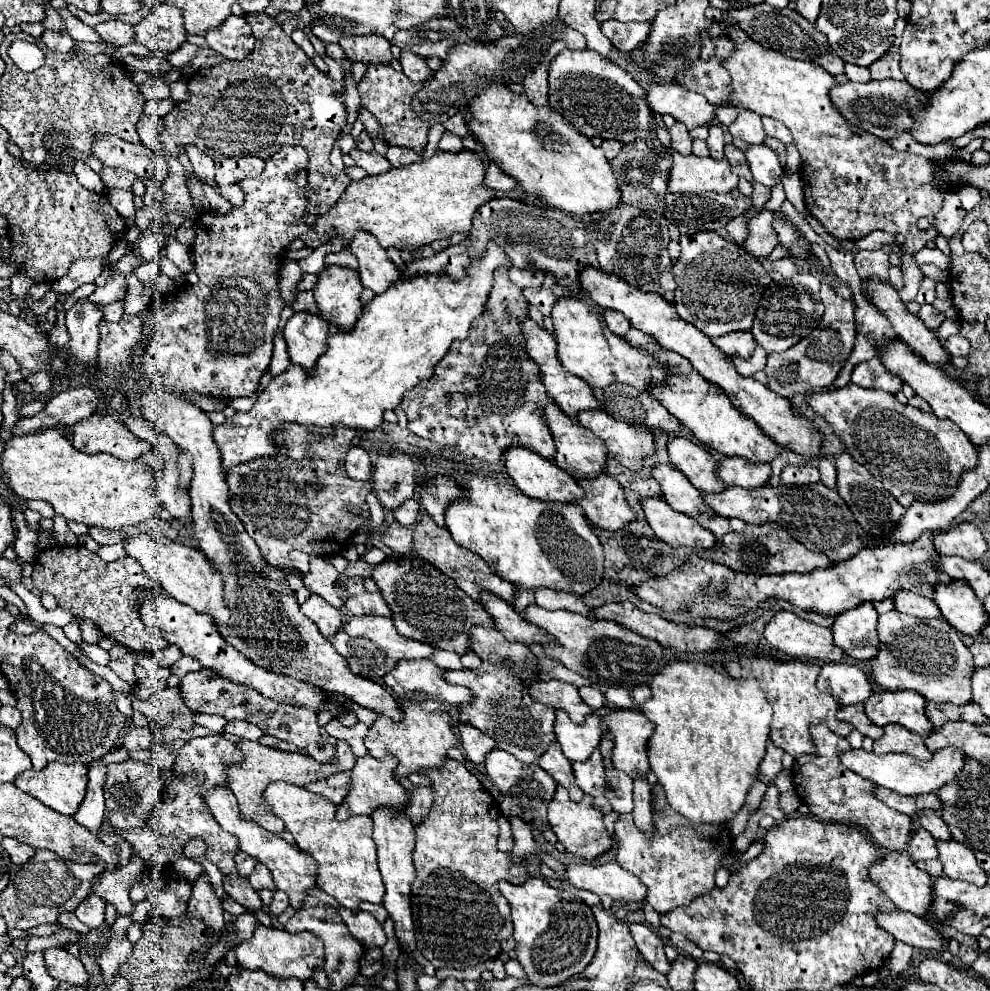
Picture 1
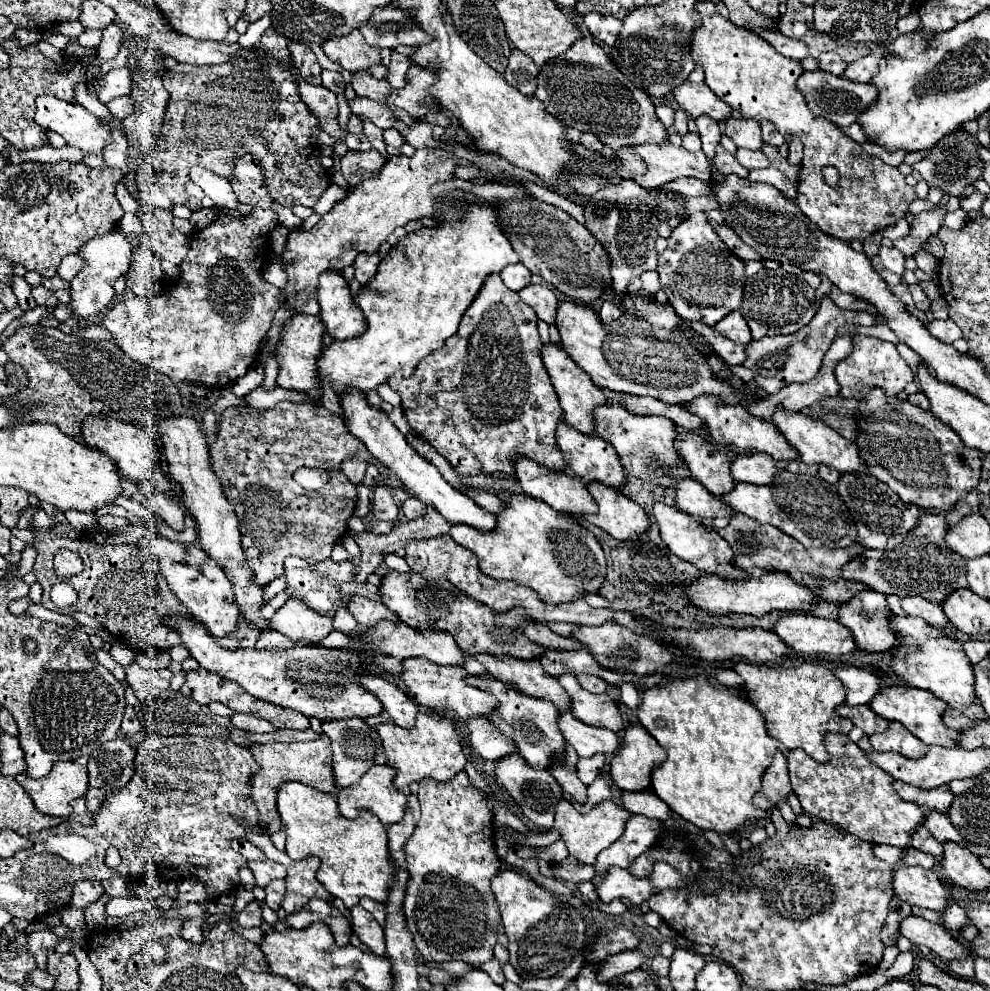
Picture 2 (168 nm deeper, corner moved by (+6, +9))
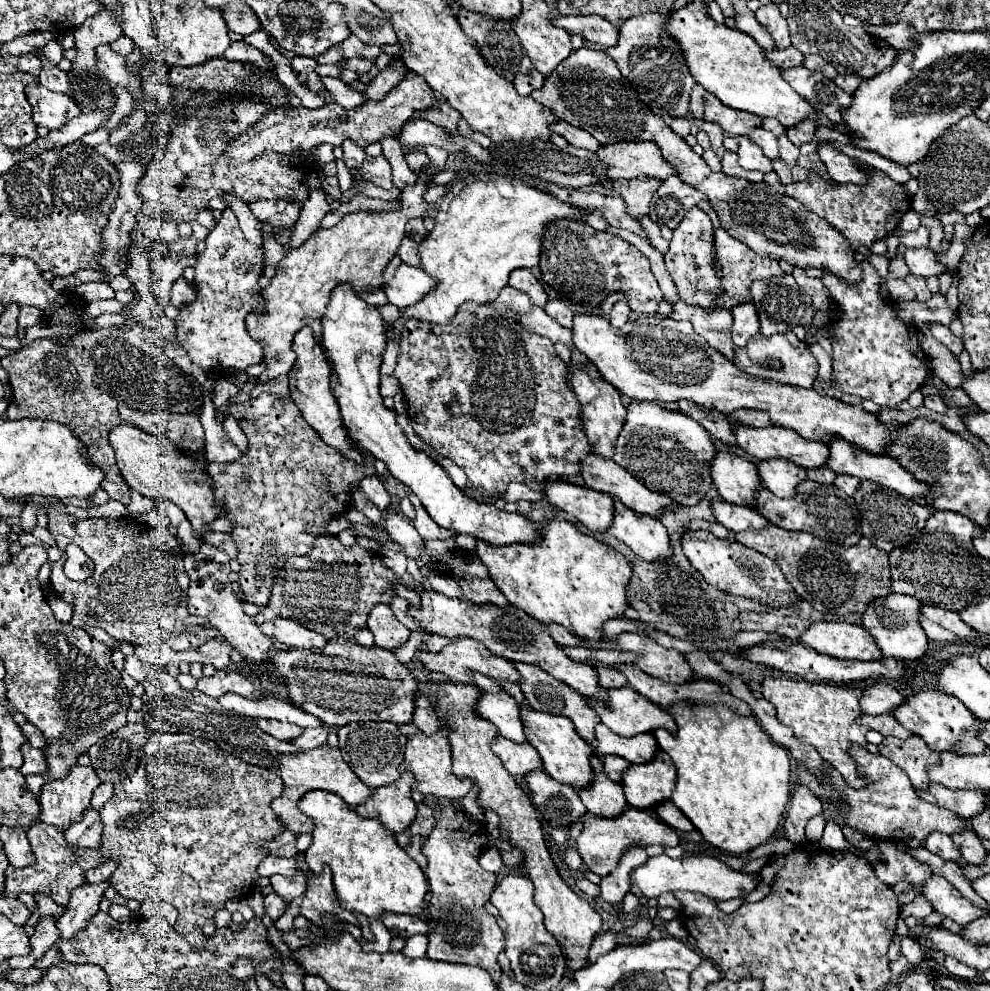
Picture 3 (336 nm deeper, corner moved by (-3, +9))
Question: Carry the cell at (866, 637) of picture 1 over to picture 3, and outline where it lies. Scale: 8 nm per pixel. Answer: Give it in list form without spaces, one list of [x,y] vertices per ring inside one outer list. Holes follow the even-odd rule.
[[[891,593],[883,599],[875,599],[871,607],[863,613],[863,627],[875,637],[879,649],[885,657],[895,659],[921,659],[929,649],[929,639],[919,623],[921,617],[921,601],[911,595]]]

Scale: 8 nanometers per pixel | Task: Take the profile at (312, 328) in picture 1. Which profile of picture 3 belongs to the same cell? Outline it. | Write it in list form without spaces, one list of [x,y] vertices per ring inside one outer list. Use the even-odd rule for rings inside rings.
[[[303,327],[295,335],[295,339],[293,339],[293,351],[297,353],[297,361],[295,361],[295,365],[291,369],[291,375],[289,375],[289,389],[291,389],[291,397],[293,397],[295,405],[299,407],[301,415],[319,433],[319,437],[327,445],[331,445],[333,449],[337,449],[347,459],[351,459],[355,463],[363,463],[363,451],[357,449],[353,445],[351,437],[347,435],[347,429],[345,429],[341,413],[339,413],[339,405],[337,405],[337,401],[335,401],[335,397],[331,393],[331,387],[329,387],[331,367],[327,363],[327,357],[323,355],[323,347],[319,347],[319,343],[311,335],[309,327]]]

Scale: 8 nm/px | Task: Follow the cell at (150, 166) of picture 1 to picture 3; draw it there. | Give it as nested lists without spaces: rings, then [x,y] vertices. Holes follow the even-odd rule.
[[[27,83],[25,95],[31,103],[33,121],[47,129],[59,129],[67,119],[81,113],[81,107],[69,95],[53,93],[39,83]]]

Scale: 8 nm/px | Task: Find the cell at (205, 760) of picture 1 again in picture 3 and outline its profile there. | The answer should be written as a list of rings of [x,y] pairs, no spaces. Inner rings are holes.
[[[153,733],[145,745],[137,771],[115,785],[115,795],[98,811],[103,821],[101,847],[95,851],[81,851],[81,855],[71,855],[63,833],[37,821],[27,831],[37,861],[25,869],[9,867],[3,895],[17,897],[21,891],[43,893],[65,907],[75,885],[79,887],[79,883],[85,883],[87,869],[103,859],[117,857],[119,867],[113,873],[115,891],[139,903],[145,899],[171,903],[179,911],[175,931],[193,947],[203,947],[203,923],[213,917],[217,909],[223,909],[229,899],[249,897],[249,891],[259,879],[257,865],[267,855],[263,849],[265,843],[285,831],[285,825],[271,809],[271,801],[281,793],[283,781],[275,771],[243,763],[243,759],[219,751],[211,739],[189,733]]]

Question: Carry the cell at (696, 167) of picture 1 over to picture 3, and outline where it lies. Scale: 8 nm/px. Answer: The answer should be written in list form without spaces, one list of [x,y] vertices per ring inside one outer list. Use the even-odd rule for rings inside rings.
[[[607,143],[595,155],[607,165],[607,179],[633,179],[637,175],[667,179],[675,175],[675,169],[663,161],[655,143]]]

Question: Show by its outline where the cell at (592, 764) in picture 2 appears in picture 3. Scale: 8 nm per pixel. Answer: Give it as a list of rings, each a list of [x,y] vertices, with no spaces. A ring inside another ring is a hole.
[[[605,755],[603,763],[605,763],[605,773],[607,773],[607,777],[611,781],[621,781],[623,779],[623,773],[631,765],[627,759],[621,759],[619,755]]]

